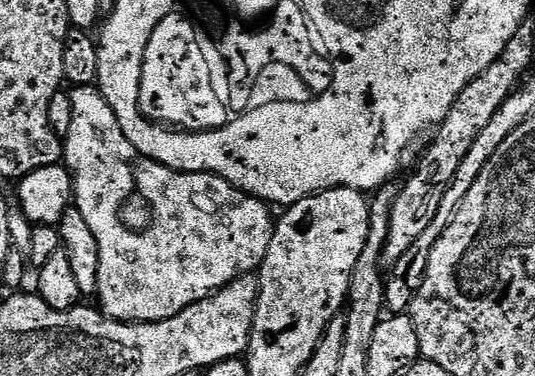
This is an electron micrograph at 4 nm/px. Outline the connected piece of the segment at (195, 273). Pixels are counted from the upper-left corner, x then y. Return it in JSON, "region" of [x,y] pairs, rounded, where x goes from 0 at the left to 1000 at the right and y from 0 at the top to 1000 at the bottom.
{"region":[[[140,229],[129,245],[135,279],[135,332],[127,332],[127,354],[120,364],[120,441],[138,481],[135,511],[136,548],[157,566],[157,588],[172,606],[179,630],[179,652],[187,652],[187,726],[183,729],[181,814],[204,848],[221,848],[226,859],[297,859],[336,835],[344,822],[381,801],[413,763],[424,763],[436,742],[480,723],[501,673],[501,652],[508,641],[514,585],[505,582],[507,553],[477,519],[465,519],[447,497],[437,497],[424,476],[407,465],[391,465],[385,455],[323,455],[318,444],[299,439],[288,423],[275,423],[258,410],[258,399],[243,383],[239,364],[224,343],[224,322],[209,303],[209,279],[191,255],[181,229]]]}

